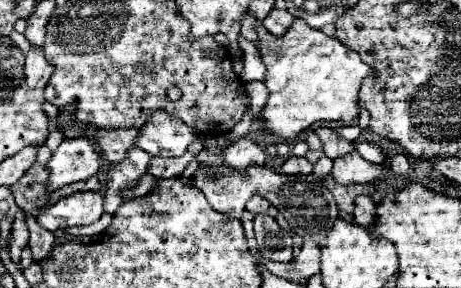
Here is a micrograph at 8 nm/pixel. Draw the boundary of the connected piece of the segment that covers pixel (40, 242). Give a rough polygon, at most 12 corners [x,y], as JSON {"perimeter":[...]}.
{"perimeter":[[27,215],[33,259],[43,261],[55,237]]}

